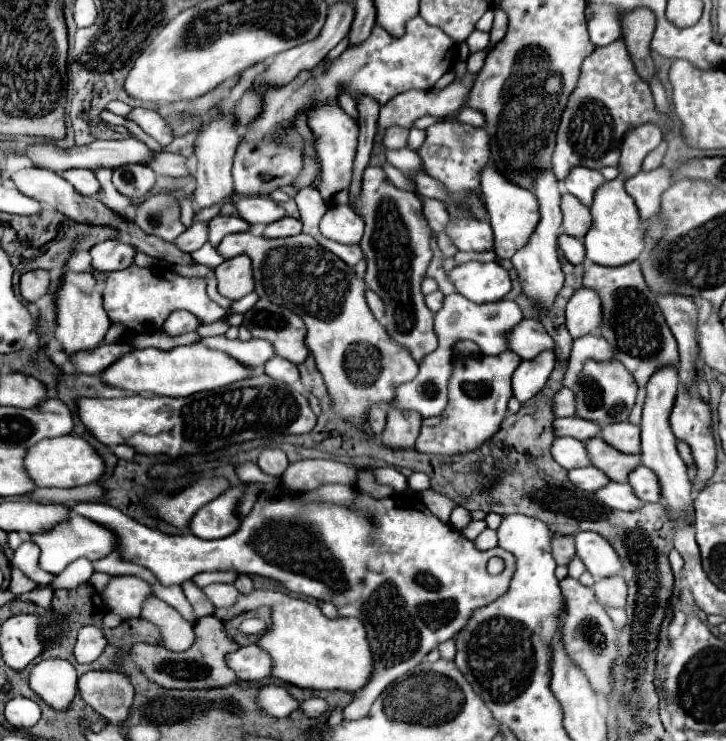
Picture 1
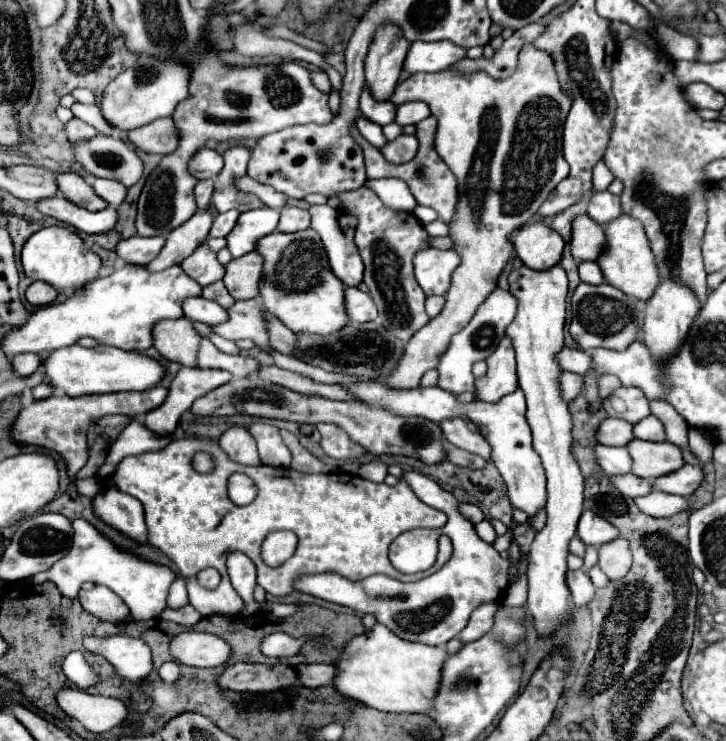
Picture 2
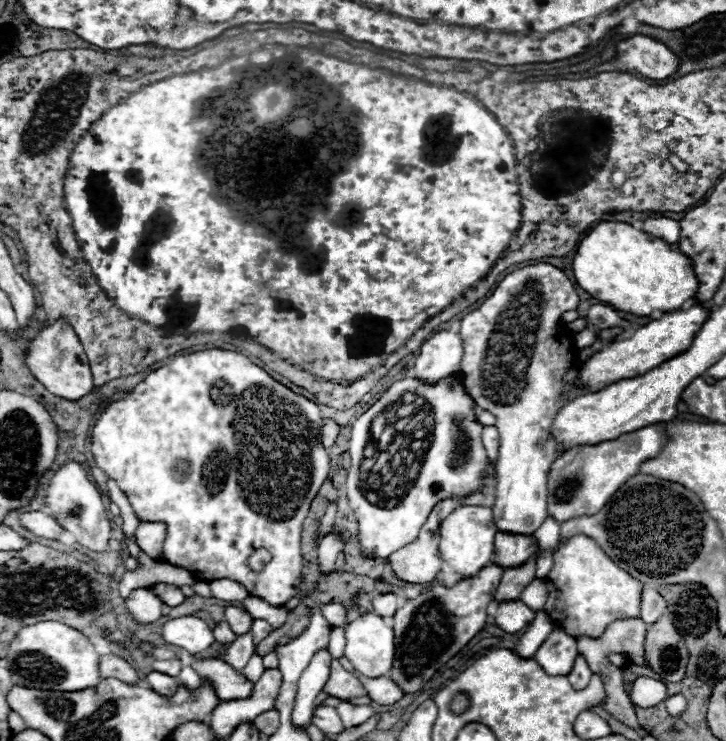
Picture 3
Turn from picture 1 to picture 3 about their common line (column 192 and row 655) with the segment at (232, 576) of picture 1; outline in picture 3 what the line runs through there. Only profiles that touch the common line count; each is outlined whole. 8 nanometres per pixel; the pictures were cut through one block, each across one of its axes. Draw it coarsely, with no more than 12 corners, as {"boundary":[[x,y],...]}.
{"boundary":[[578,654],[568,674],[572,688],[585,689],[590,684],[592,670],[584,656]]}

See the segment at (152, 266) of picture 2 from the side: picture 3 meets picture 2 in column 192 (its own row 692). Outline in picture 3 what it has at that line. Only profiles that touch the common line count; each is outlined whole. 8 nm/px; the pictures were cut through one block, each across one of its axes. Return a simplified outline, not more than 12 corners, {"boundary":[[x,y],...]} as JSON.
{"boundary":[[194,654],[190,666],[222,702],[248,698],[252,684],[220,658]]}

